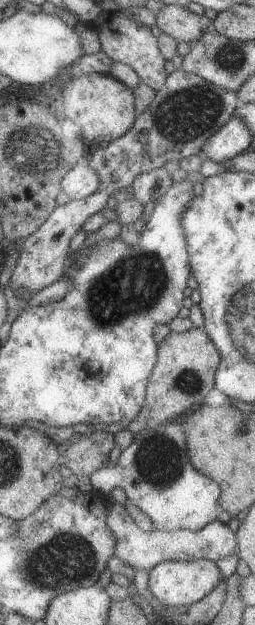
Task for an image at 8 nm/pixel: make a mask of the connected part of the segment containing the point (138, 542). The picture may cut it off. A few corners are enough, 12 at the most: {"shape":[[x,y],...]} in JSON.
{"shape":[[106,496],[113,555],[133,571],[164,561],[236,553],[235,532],[200,530],[143,531]]}

